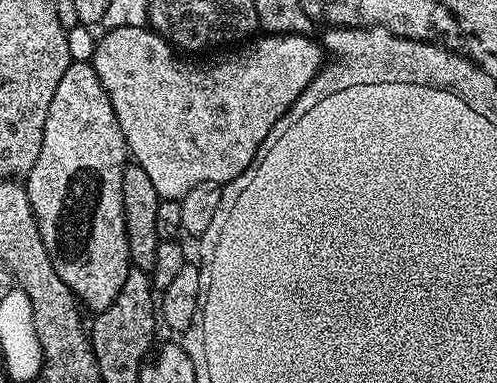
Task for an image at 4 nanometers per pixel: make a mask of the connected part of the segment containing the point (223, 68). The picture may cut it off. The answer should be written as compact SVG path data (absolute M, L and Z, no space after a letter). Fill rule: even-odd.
M121 26L115 30L106 30L103 35L103 38L97 39L94 47L92 57L94 71L96 76L100 76L100 84L104 84L104 92L108 92L108 100L112 100L116 120L126 137L126 149L129 157L137 162L140 168L144 168L144 172L148 172L148 177L152 179L152 185L155 186L159 199L162 200L180 200L185 194L192 192L192 188L196 188L196 184L205 182L225 184L231 182L236 176L240 176L240 172L244 172L252 164L252 160L256 156L260 144L264 144L268 132L272 132L272 128L277 122L290 111L292 104L296 104L296 100L302 95L304 88L308 88L308 84L312 84L312 80L324 65L323 47L317 41L314 43L310 39L312 37L305 33L270 32L262 36L266 38L255 37L253 41L246 44L251 44L251 46L243 45L238 48L243 48L243 50L238 50L235 54L220 59L219 62L210 62L207 66L202 62L185 62L184 59L177 58L177 56L182 56L176 53L175 47L146 26Z

